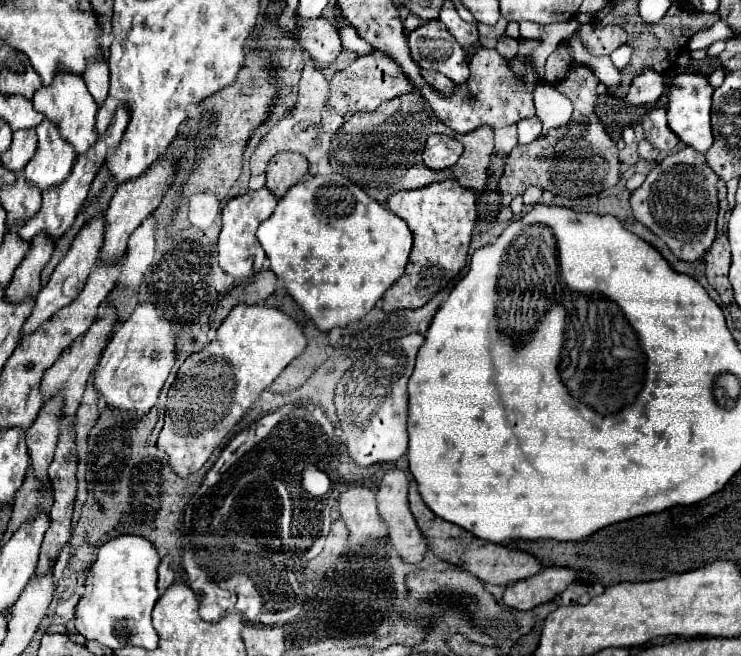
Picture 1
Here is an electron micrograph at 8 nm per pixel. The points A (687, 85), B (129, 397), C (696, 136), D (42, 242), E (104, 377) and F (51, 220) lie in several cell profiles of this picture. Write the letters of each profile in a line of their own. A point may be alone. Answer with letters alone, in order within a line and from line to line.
A C
B E
D
F

